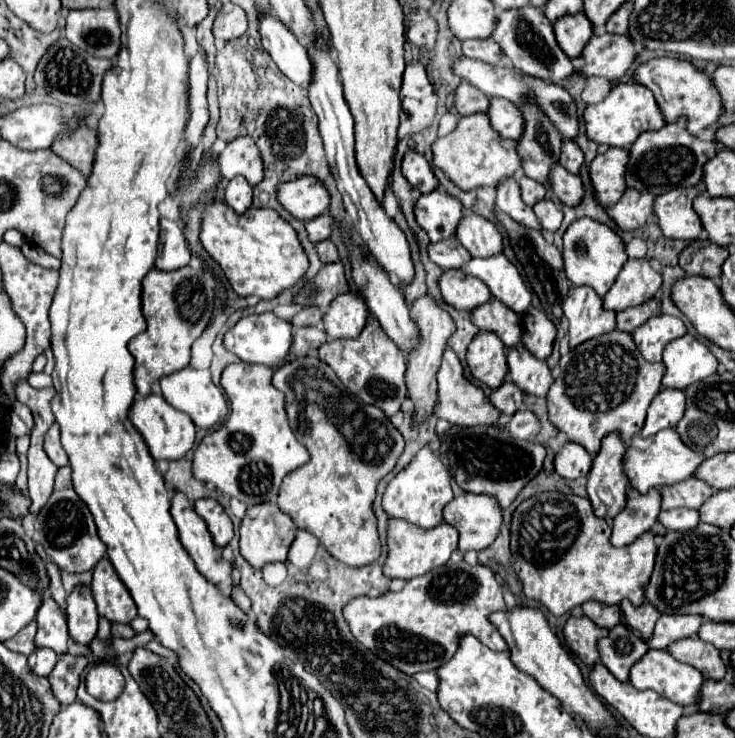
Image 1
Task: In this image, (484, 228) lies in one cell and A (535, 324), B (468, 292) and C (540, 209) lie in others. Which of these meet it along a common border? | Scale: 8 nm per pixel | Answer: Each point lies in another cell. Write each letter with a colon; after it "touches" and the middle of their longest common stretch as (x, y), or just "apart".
A: apart
B: apart
C: apart

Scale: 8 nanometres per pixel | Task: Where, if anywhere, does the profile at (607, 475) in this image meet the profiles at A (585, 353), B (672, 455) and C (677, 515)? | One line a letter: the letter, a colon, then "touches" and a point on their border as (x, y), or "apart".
A: touches (607, 434)
B: touches (623, 466)
C: apart

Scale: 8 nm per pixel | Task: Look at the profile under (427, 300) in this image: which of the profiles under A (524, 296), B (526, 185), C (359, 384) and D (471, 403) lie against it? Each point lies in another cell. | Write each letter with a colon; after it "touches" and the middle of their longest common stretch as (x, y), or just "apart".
A: apart
B: apart
C: touches (404, 376)
D: touches (437, 381)

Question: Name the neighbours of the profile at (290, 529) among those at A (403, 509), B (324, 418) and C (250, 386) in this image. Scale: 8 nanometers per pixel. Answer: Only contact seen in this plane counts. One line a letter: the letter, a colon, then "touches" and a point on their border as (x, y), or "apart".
A: apart
B: touches (288, 515)
C: touches (262, 502)

